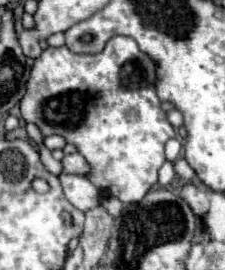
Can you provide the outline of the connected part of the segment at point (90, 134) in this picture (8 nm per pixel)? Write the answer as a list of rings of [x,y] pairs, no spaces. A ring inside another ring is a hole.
[[[128,36],[110,38],[110,42],[98,54],[74,54],[66,46],[46,48],[40,54],[40,58],[34,60],[34,66],[26,84],[22,118],[26,122],[34,122],[44,136],[60,134],[66,138],[66,142],[72,142],[90,166],[90,172],[86,174],[86,178],[102,192],[102,196],[114,196],[124,204],[140,202],[144,194],[156,184],[158,168],[166,162],[164,144],[174,136],[174,128],[166,120],[166,112],[160,108],[154,82],[156,82],[156,66],[152,58],[144,54],[138,48],[138,44]],[[128,72],[130,72],[130,80],[138,80],[136,82],[138,90],[132,92],[136,96],[132,106],[128,106],[128,100],[124,96],[122,100],[120,98],[112,100],[112,96],[118,92],[118,82],[128,80]],[[84,96],[88,96],[88,102],[92,100],[96,104],[94,110],[86,110],[86,114],[84,114]]]

